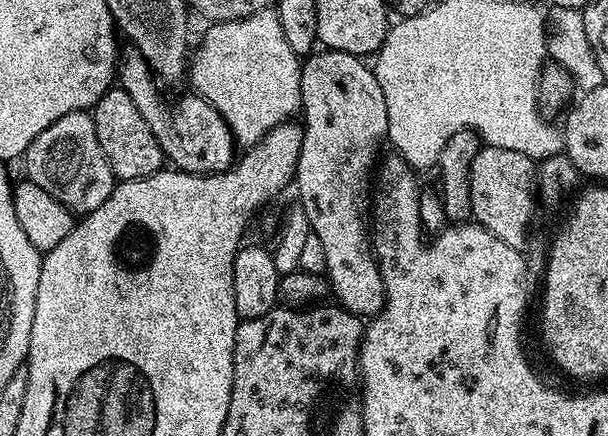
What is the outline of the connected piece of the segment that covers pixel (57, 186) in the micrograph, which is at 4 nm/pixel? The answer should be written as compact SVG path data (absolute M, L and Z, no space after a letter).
M87 111L61 115L61 119L49 123L49 127L45 127L45 131L29 143L26 161L26 180L40 185L75 215L97 211L97 207L109 199L117 184L117 178L109 167L109 159L105 159L105 151L101 151L101 143L97 143L95 118Z

